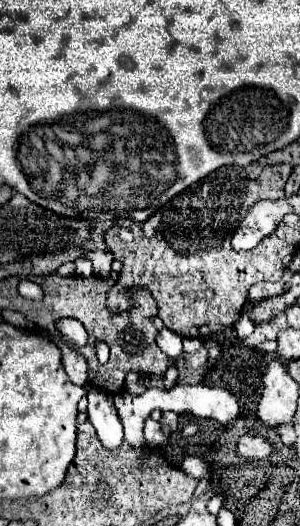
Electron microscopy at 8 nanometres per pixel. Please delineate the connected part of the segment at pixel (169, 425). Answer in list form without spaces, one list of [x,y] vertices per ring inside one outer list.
[[[163,412],[163,418],[159,420],[159,424],[161,424],[161,432],[165,436],[169,436],[179,430],[179,416],[173,412]]]

